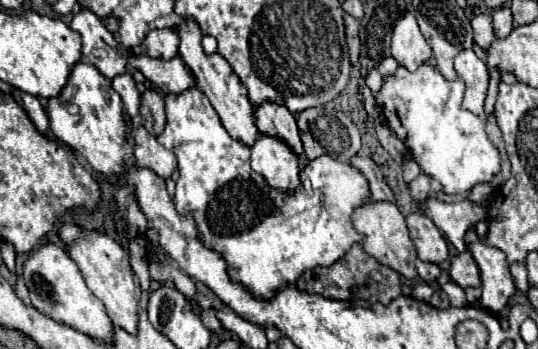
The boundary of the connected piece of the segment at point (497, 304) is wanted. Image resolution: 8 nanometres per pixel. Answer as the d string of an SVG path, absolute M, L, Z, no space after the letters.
M468 243L468 251L472 253L478 269L480 269L480 279L482 279L482 307L498 313L508 299L514 295L514 279L508 271L508 261L506 255L490 247L486 243Z

